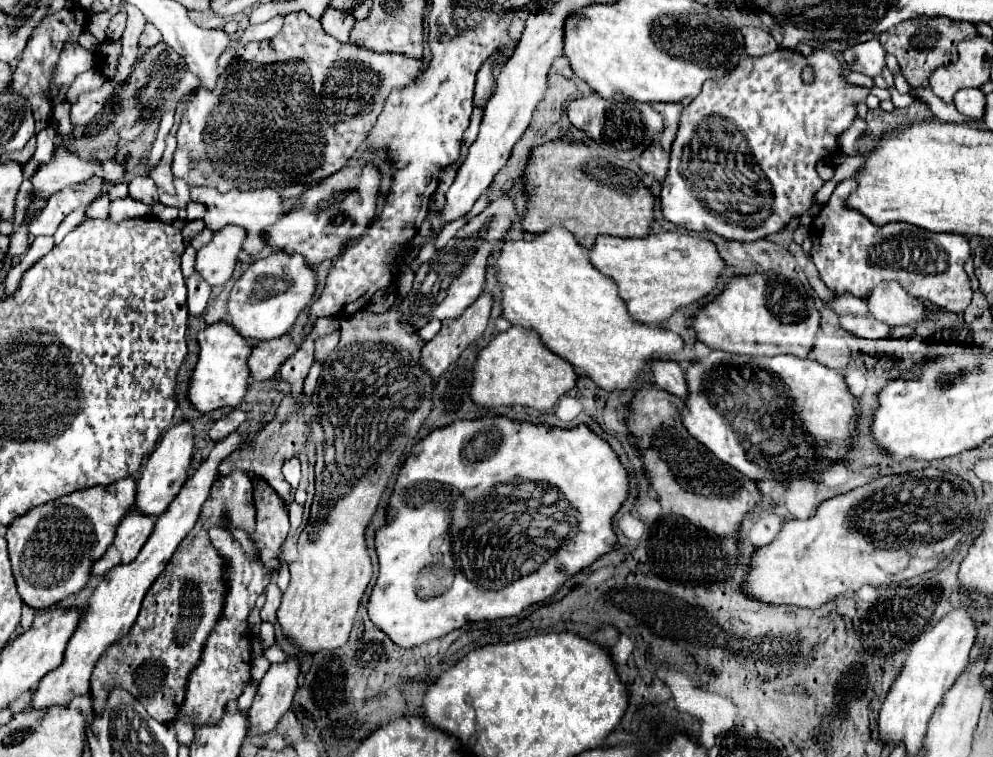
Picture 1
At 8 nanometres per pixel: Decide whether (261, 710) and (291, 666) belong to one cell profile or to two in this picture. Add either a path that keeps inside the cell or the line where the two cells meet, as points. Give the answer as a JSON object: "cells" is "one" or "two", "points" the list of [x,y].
{"cells":"one","points":[[263,705],[272,684],[287,674]]}

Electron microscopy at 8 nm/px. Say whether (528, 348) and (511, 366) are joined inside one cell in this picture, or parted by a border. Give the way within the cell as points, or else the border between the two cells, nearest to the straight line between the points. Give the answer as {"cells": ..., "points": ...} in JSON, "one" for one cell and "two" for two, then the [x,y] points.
{"cells":"one","points":[[517,363]]}

